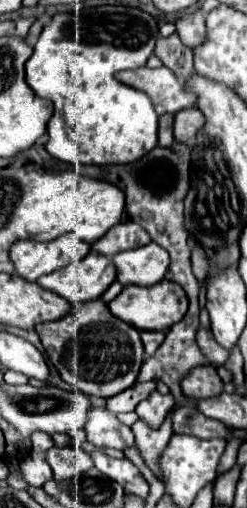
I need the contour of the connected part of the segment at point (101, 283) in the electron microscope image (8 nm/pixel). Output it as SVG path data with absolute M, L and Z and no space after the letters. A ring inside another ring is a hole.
M91 251L81 261L39 277L37 283L43 289L65 297L69 303L81 305L83 301L99 299L115 281L115 275L117 271L111 259Z

